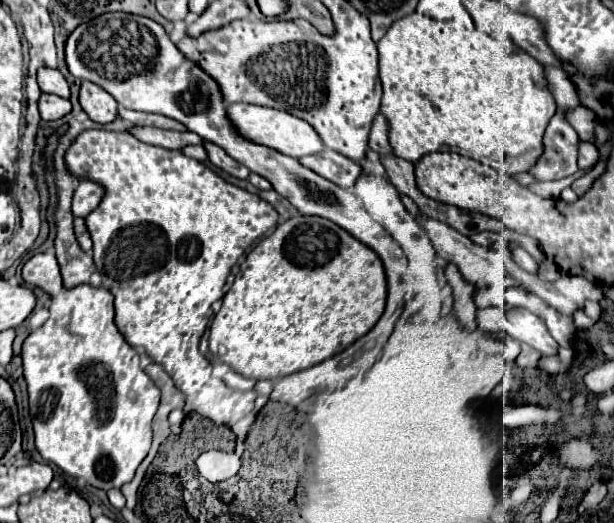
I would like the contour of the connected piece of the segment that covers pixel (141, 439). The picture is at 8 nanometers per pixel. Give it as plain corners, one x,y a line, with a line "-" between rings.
37,253
37,255
33,255
23,265
23,279
25,279
25,283
29,283
33,287
39,287
39,289
51,293
51,301
53,301
53,305
49,309
51,317
47,319
47,323
41,329
33,331
23,343
23,375
25,375
25,381
27,381
27,391
29,391
29,409
31,409
31,417
33,417
33,429
35,429
35,447
37,447
37,451
41,453
41,457
47,463
53,463
53,465
61,467
67,475
83,477
89,485
105,489
105,491
109,491
113,487
121,487
123,483
131,481
131,477
135,475
137,467
141,465
141,461
149,453
149,447
151,447
151,419
153,419
153,415
157,411
157,405
159,405
159,399
161,399
159,387
141,369
139,353
123,339
123,335
115,327
115,323
113,323
113,295
107,289
91,287
91,285
79,285
75,289
63,289
59,265
57,265
57,259
55,259
53,253

